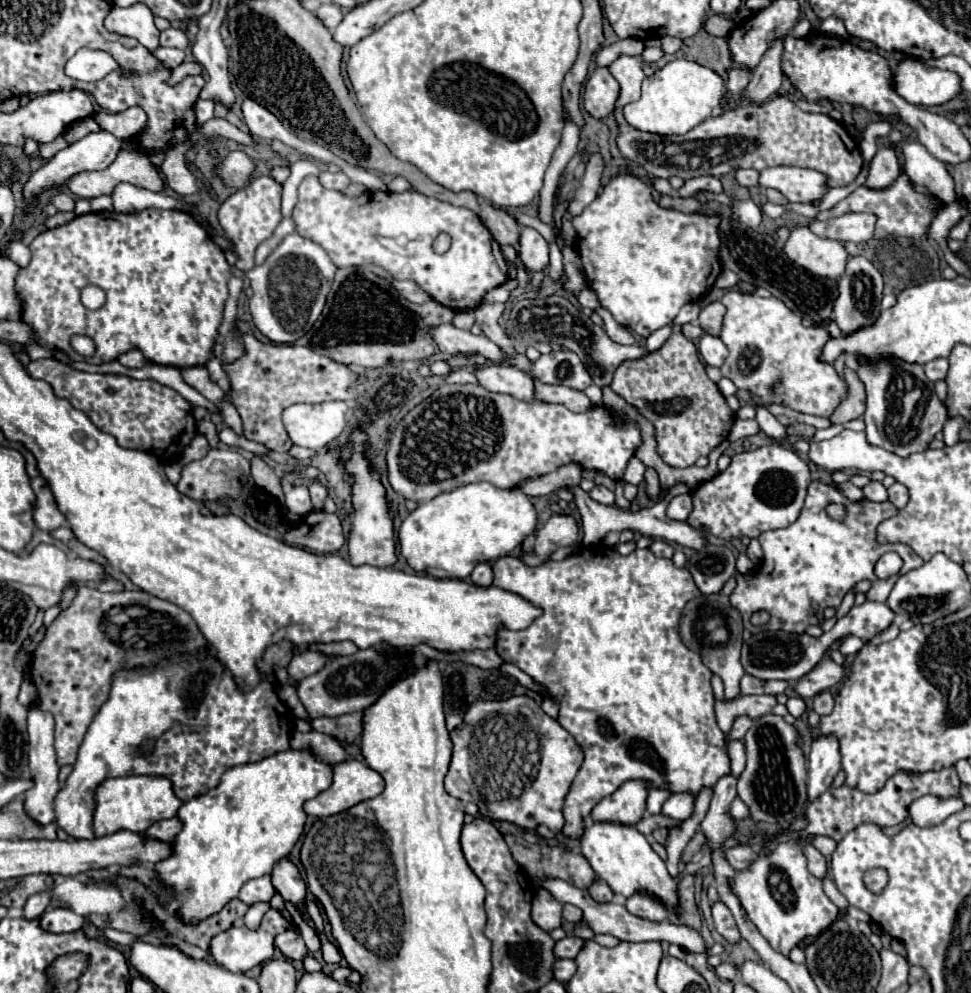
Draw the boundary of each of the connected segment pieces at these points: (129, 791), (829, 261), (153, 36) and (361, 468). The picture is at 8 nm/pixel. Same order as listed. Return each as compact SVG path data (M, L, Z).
M155 776L109 778L105 780L105 784L101 784L101 788L97 788L97 808L95 808L93 830L95 830L95 836L115 834L119 830L141 834L153 822L173 818L181 804L183 802L175 796L173 784L167 778L155 778Z
M795 228L789 234L785 254L797 266L825 278L839 278L849 260L849 252L841 242L819 238L809 228Z
M135 4L129 8L115 6L105 18L105 28L121 36L131 36L149 50L159 48L159 30L153 24L153 14L145 8L145 4Z
M355 430L351 434L353 442L353 456L345 464L345 470L355 478L353 484L353 530L349 536L349 560L351 564L371 564L379 568L387 568L395 564L395 542L393 542L393 520L389 516L389 502L385 500L385 488L379 480L379 474L373 472L369 460L365 460L365 442L367 432Z

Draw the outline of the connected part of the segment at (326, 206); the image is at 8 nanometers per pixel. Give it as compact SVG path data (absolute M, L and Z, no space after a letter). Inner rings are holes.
M309 176L299 186L299 202L293 208L293 222L295 222L297 234L319 244L337 266L363 266L363 264L381 266L397 280L415 282L435 302L455 312L477 308L483 296L491 288L497 288L507 280L507 262L505 262L505 274L503 274L503 270L499 268L493 256L491 232L485 228L481 218L469 208L457 208L437 198L423 196L417 190L407 190L401 194L367 190L361 196L347 196L343 192L323 188L315 176ZM441 232L447 232L451 236L451 248L445 254L437 254L433 250L433 240Z

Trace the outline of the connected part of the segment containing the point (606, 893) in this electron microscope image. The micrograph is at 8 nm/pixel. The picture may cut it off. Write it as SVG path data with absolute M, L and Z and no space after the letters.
M597 880L591 888L589 888L589 894L591 894L591 898L595 898L599 904L605 904L605 902L611 902L611 898L613 898L613 892L611 892L611 888L603 882L603 880Z

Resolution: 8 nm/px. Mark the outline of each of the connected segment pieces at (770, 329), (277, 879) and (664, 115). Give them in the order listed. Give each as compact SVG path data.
M731 290L721 298L721 302L727 306L721 340L729 348L729 356L721 366L721 374L729 378L737 386L737 390L747 390L759 396L765 404L779 404L803 414L829 418L849 394L845 378L837 374L831 362L821 360L821 350L829 340L829 332L823 326L801 326L801 318L773 296L759 298L757 294Z
M283 858L275 868L273 868L273 886L277 892L283 896L283 900L291 902L297 914L303 918L303 912L307 908L305 898L307 898L307 886L293 862Z
M673 60L665 64L661 70L657 70L653 76L643 80L641 98L637 102L623 106L623 116L631 128L641 132L651 132L659 136L687 134L705 118L719 112L723 88L723 78L713 70L697 62Z

